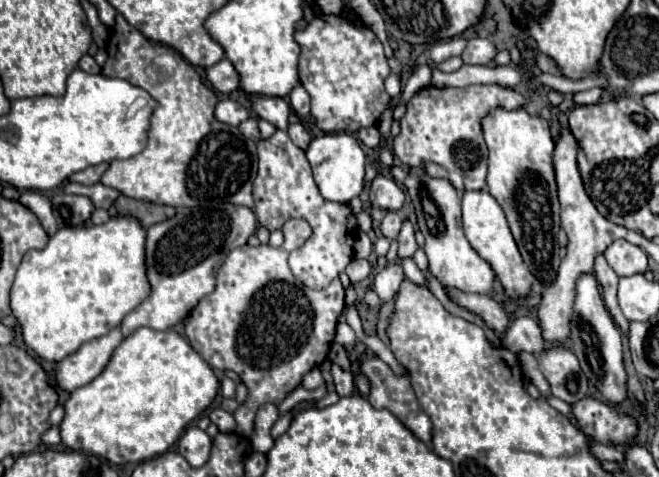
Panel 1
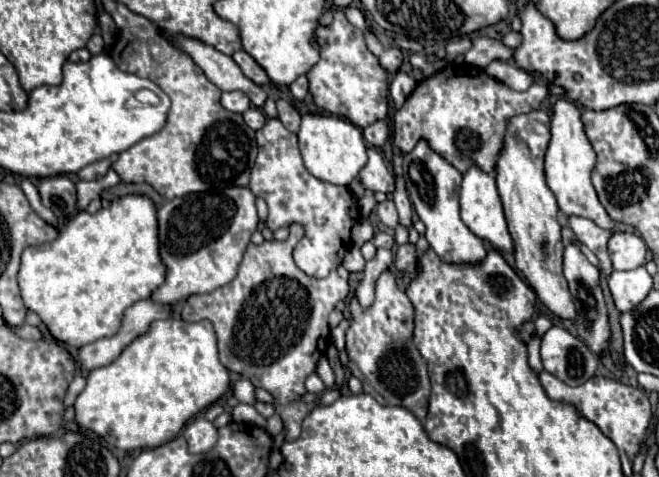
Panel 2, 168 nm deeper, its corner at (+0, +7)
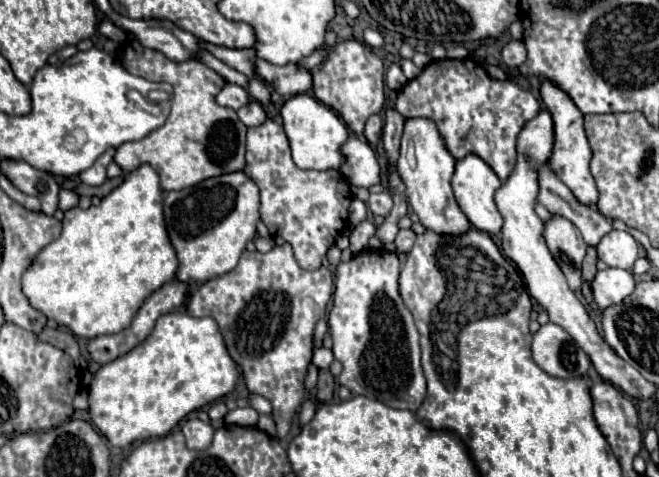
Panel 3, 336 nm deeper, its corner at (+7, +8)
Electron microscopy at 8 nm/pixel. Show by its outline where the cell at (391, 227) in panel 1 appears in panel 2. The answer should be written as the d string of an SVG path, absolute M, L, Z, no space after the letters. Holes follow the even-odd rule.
M393 201L377 203L377 215L379 215L381 223L387 225L387 227L391 227L391 229L395 229L397 223L399 223L399 219L397 219L397 209L395 209Z

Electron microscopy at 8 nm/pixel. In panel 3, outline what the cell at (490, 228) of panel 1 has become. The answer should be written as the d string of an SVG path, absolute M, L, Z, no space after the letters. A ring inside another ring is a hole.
M466 154L462 160L456 162L456 170L452 176L452 190L454 190L456 202L458 202L460 210L466 214L466 218L470 220L470 224L488 234L498 234L502 228L502 216L494 204L494 192L500 186L502 186L500 178L480 156Z

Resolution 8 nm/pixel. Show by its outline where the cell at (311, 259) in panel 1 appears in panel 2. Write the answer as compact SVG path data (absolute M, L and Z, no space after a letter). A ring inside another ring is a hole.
M267 119L267 123L257 131L257 145L259 155L251 171L249 189L255 197L263 197L269 207L265 227L273 231L295 221L307 227L307 235L293 249L295 265L311 277L327 277L331 269L341 265L347 249L351 247L351 227L361 219L357 201L351 197L347 187L317 181L317 177L305 169L297 135L285 129L279 119Z

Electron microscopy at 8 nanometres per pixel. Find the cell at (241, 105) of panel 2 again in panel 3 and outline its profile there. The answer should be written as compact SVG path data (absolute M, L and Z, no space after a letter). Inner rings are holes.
M226 84L222 88L222 92L216 96L216 102L220 106L228 106L232 110L238 110L250 102L250 94L238 84Z

